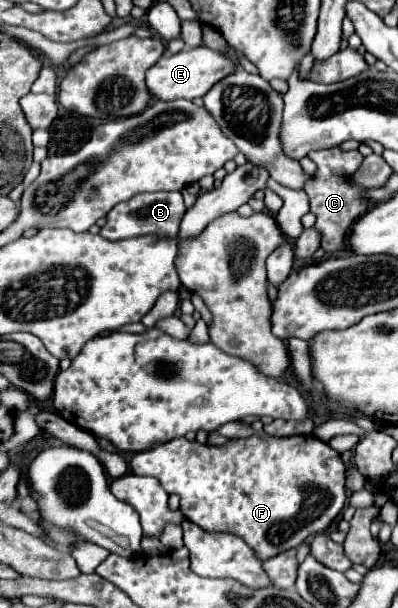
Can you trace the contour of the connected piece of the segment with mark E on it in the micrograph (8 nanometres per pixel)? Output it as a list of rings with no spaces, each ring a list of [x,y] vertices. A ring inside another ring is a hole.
[[[199,46],[199,48],[187,48],[181,50],[179,54],[163,54],[149,70],[147,70],[147,88],[151,92],[151,96],[159,102],[171,102],[177,98],[185,98],[185,100],[195,100],[205,96],[205,92],[209,92],[209,88],[225,78],[229,72],[235,72],[235,64],[231,60],[227,60],[225,56],[221,56],[221,52],[217,50],[209,50],[207,46]]]

